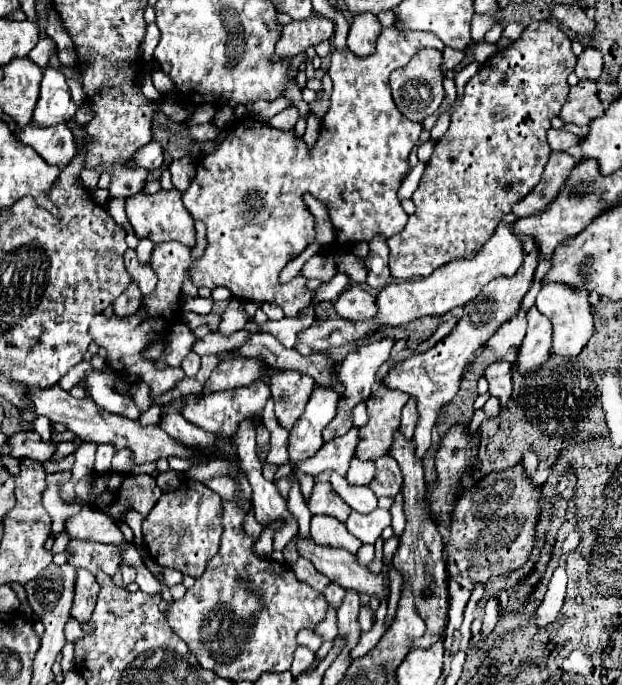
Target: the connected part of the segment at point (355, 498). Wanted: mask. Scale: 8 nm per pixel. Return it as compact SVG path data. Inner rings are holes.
M336 472L330 474L330 484L340 494L340 498L344 502L348 502L348 506L352 510L372 512L376 508L376 496L372 494L372 490L368 486L348 486L346 478L338 476Z

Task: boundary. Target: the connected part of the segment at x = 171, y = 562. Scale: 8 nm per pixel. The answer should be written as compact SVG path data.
M184 480L176 490L164 492L142 522L144 544L156 564L162 568L178 568L190 576L200 576L208 560L216 556L222 530L222 500L198 480Z

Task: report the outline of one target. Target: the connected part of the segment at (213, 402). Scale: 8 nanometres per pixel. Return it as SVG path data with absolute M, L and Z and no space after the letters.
M264 380L254 382L252 386L228 390L228 392L216 392L216 394L206 394L206 396L186 396L186 406L182 410L184 418L192 422L194 426L200 426L202 430L210 434L220 434L220 438L232 440L238 434L240 422L242 420L252 420L254 424L262 424L262 410L266 406L266 400L270 398L270 388Z

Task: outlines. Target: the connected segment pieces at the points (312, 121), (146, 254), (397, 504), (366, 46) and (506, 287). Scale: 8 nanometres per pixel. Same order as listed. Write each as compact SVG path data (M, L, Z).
M310 113L307 118L307 127L303 135L304 141L308 146L314 146L320 132L320 126L321 121L313 113Z
M148 238L140 239L138 246L135 249L139 261L143 263L149 263L153 248L154 243L150 239Z
M394 496L394 504L390 508L390 514L392 514L392 528L394 528L394 534L402 534L404 532L404 512L402 512L402 498L400 496Z
M368 12L356 14L348 34L348 48L358 56L372 54L376 50L376 40L380 36L380 30L382 30L382 24L374 14L368 14Z
M522 238L524 242L524 264L518 268L518 272L512 278L496 278L492 280L488 286L484 286L484 290L464 306L464 316L458 320L458 324L454 326L454 330L442 338L440 342L436 342L430 350L426 350L424 354L418 356L410 356L408 360L400 362L398 366L394 366L388 376L384 378L384 384L388 388L396 388L402 390L410 396L416 398L418 402L418 424L416 424L416 458L424 458L424 454L430 448L430 430L436 422L438 410L450 402L462 382L464 372L468 370L468 366L472 366L472 358L478 350L484 348L484 344L488 342L488 338L510 318L514 318L522 306L522 298L530 288L534 270L538 266L538 248L530 238Z

